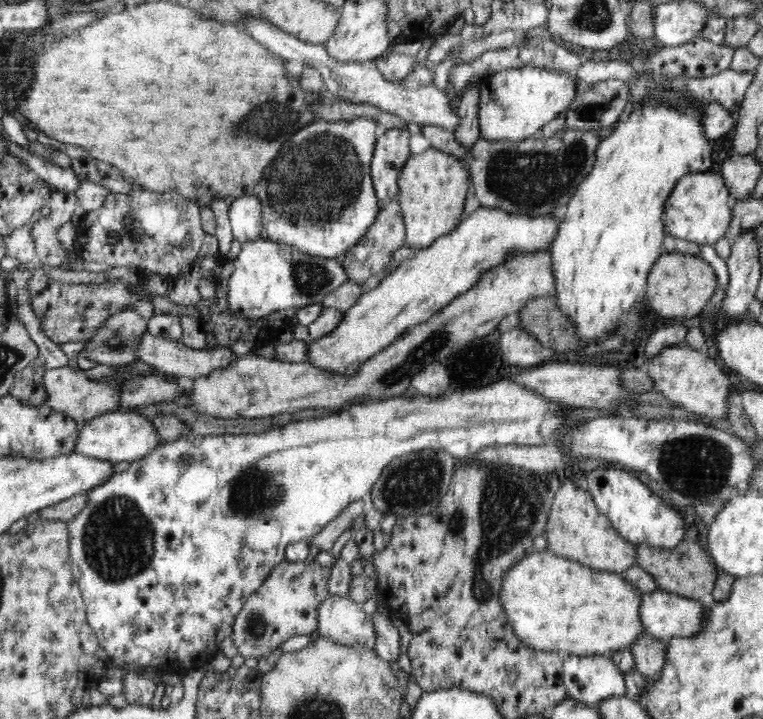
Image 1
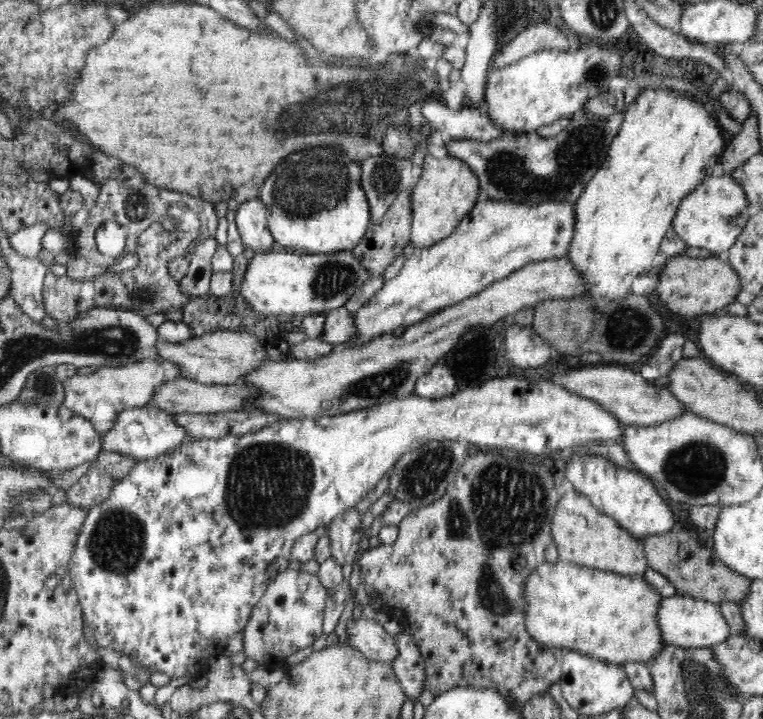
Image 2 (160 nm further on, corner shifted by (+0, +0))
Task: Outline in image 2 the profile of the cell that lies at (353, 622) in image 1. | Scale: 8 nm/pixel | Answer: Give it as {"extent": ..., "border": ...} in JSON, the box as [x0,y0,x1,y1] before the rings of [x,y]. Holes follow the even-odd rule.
{"extent":[347,617,398,664],"border":[[[364,617],[357,621],[353,618],[347,624],[347,644],[356,647],[370,660],[391,664],[398,656],[398,647],[394,638],[394,635],[384,630],[384,626]]]}

